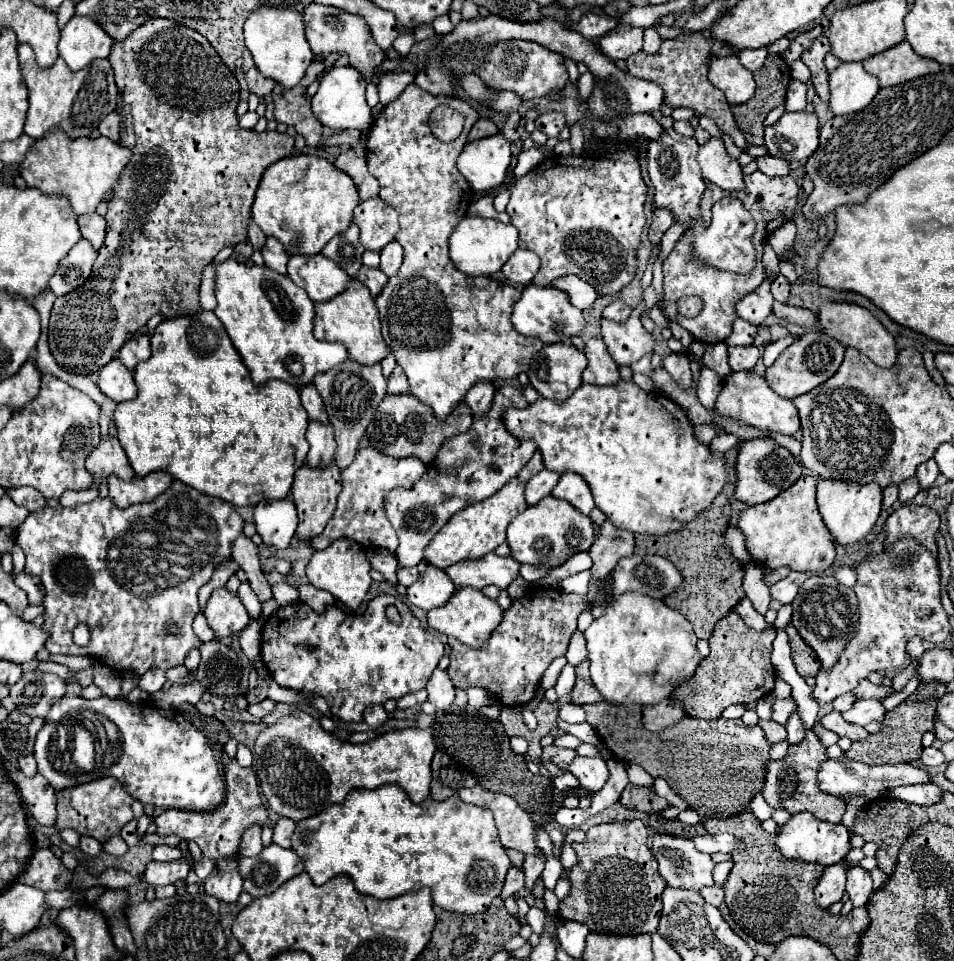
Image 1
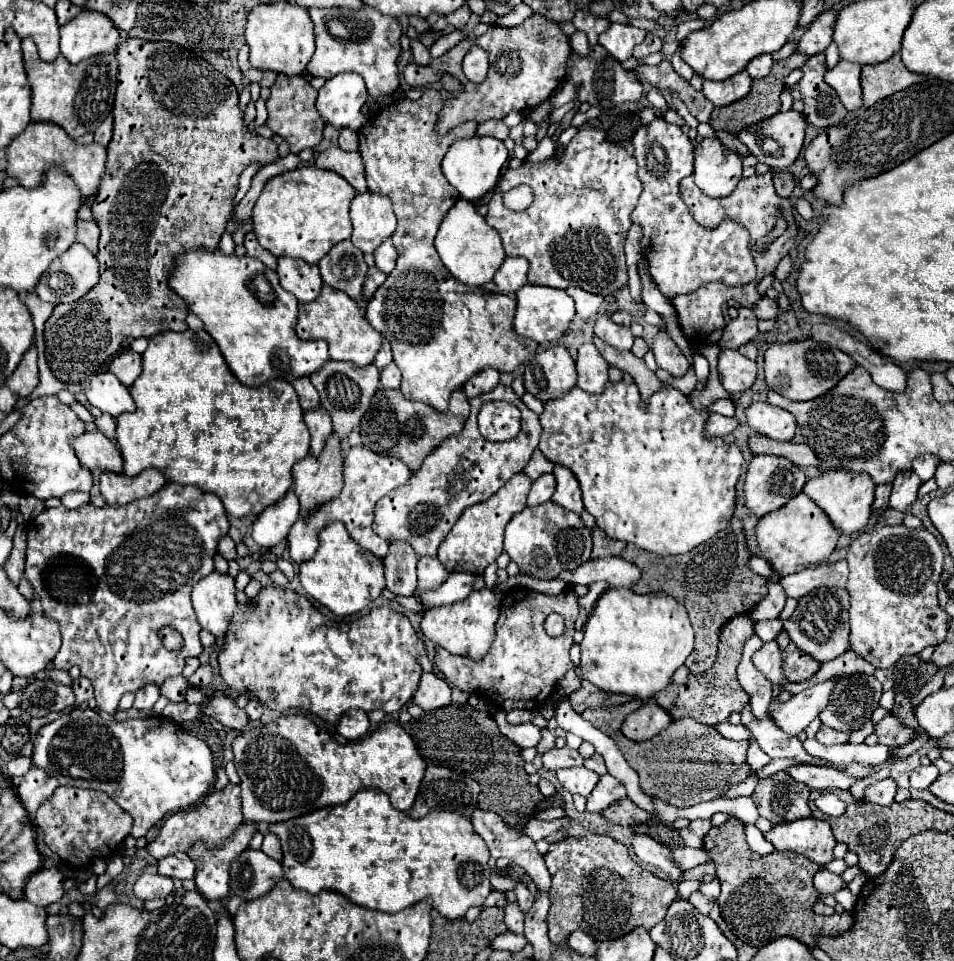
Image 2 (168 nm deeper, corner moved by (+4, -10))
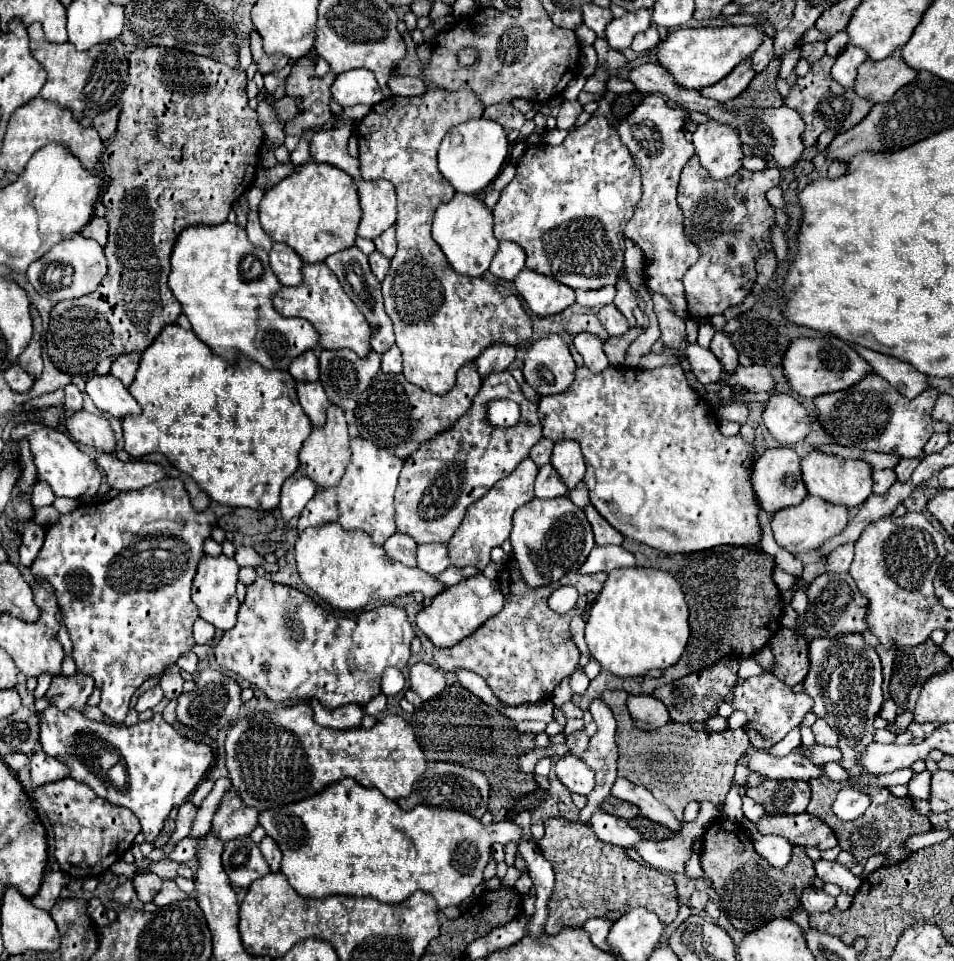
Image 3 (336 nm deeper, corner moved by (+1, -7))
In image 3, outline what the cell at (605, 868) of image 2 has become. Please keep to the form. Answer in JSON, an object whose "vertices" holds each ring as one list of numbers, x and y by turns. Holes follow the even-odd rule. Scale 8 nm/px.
{"vertices":[[561,817,547,819,545,835,539,841,539,851,543,851,551,867,555,867,555,891,551,893,551,903,547,905,549,919,545,925,545,933,549,935,555,935,569,925,581,927,593,917,617,921,633,907,645,907,647,911,653,911,665,925,677,917,679,905,673,879,653,867,633,861,623,847,595,839,593,829,583,823]]}

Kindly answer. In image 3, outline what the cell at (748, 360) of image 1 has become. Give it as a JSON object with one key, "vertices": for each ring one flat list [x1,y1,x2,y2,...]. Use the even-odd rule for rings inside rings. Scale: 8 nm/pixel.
{"vertices":[[739,365,737,373,731,375,728,380,730,386,741,385,753,393,759,393,759,391,771,393,775,389,775,379,771,377,769,369,763,365,749,365,749,367]]}

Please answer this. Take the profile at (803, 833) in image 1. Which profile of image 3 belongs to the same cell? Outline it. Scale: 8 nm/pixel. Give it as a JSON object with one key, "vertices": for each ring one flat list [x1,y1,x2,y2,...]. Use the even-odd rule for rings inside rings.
{"vertices":[[799,813,799,815,763,815,755,823,757,831,763,835,783,835,793,845,809,845,815,849,833,849,837,845,837,837,815,815]]}

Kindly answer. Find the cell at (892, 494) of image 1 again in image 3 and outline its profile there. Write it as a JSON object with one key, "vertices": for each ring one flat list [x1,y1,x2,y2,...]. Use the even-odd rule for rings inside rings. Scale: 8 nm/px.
{"vertices":[[875,469,873,471,873,493,883,495,897,481,893,469]]}

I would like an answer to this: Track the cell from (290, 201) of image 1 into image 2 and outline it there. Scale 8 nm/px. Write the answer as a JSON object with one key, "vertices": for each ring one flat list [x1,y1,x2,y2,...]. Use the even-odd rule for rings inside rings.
{"vertices":[[300,166,274,176,254,204,252,222,258,244,278,258,290,256,318,264,332,246,350,238,352,222,348,210,354,196,356,190,342,176,316,166]]}

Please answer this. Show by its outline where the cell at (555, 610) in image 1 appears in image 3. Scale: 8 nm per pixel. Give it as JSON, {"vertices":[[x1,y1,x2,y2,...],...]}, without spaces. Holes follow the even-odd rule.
{"vertices":[[509,555,505,563,509,565,503,567,499,577,499,585,505,595,503,609,495,617,491,617,487,623,483,623,483,627,479,627,475,635,461,639,455,647,435,649,433,659,441,671,455,673,461,667,481,675,491,687,491,691,495,693,495,697,507,705,515,707,523,703,549,701,557,683,569,677,575,671,575,665,579,663,579,651,575,643,571,641,569,621,573,619,573,615,581,615,587,609,587,603,585,603,587,591,599,593,607,579,607,573,579,575,577,571,571,571,559,583,531,591,523,583,515,559],[561,585,573,585,579,591,577,605,565,615,551,611,547,605,549,595,555,591,555,587,561,587]]}

